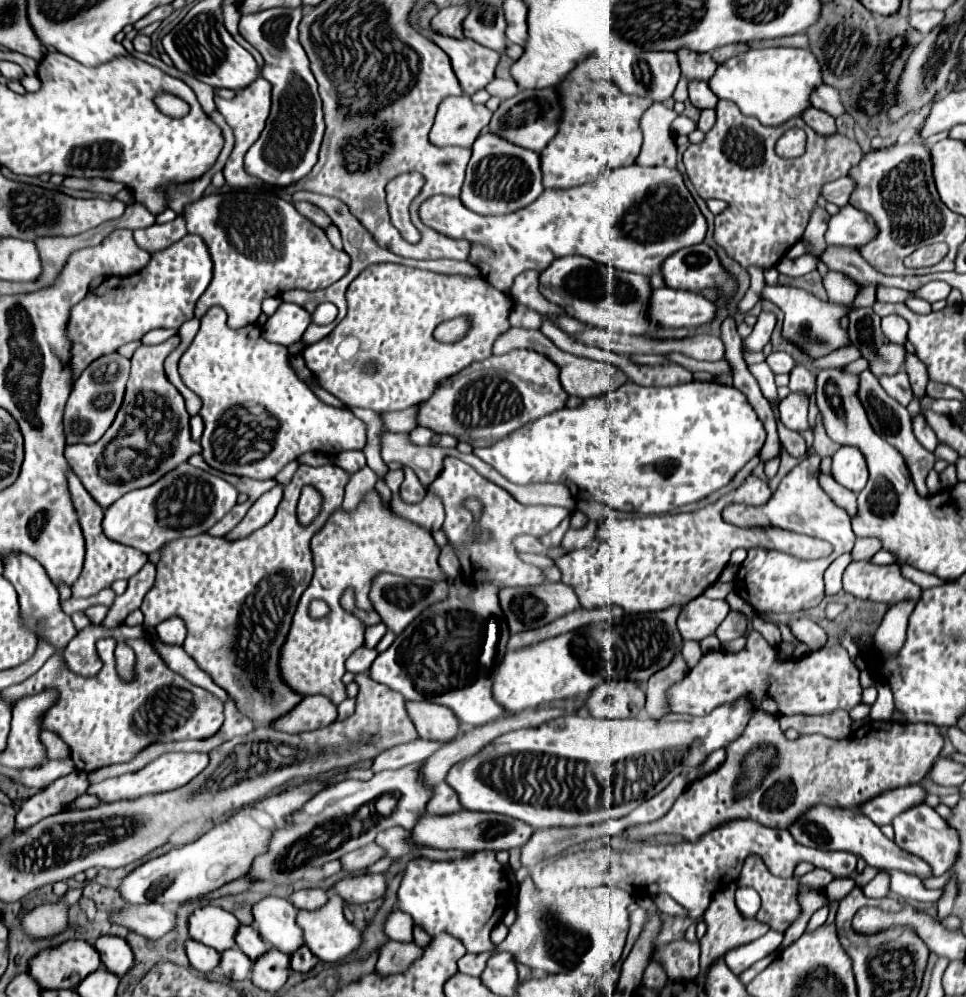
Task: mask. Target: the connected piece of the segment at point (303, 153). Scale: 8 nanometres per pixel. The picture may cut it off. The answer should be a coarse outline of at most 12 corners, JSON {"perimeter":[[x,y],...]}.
{"perimeter":[[301,9],[241,15],[265,59],[271,115],[245,169],[287,187],[313,169],[325,131],[297,39]]}

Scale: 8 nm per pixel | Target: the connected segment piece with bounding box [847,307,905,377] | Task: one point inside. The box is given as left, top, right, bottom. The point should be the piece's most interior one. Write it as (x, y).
(863, 329)

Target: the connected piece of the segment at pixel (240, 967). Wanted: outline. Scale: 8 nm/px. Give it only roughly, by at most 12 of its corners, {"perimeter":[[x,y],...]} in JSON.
{"perimeter":[[241,949],[221,953],[227,979],[245,981],[253,971],[253,961]]}

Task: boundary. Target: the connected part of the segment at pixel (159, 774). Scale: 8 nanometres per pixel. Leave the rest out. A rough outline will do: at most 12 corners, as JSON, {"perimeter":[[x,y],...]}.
{"perimeter":[[169,753],[141,771],[91,785],[103,803],[165,793],[193,781],[205,753]]}

